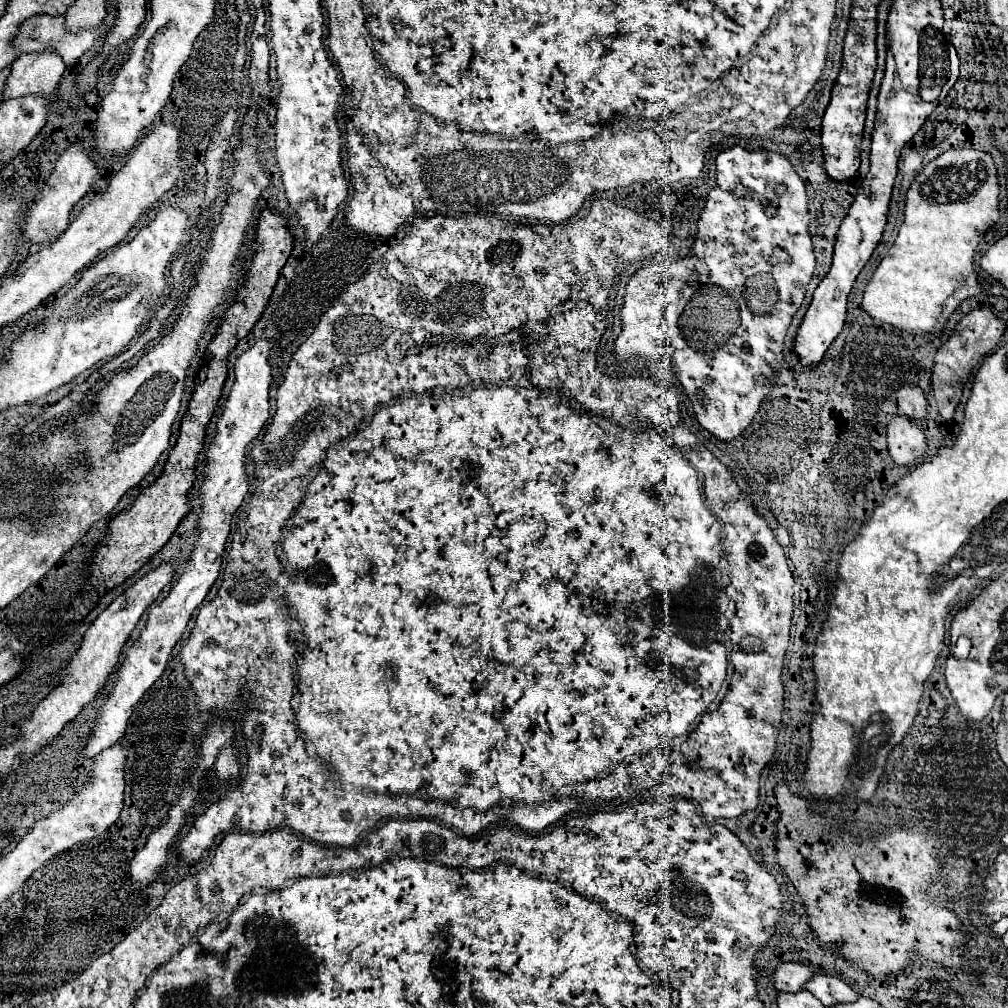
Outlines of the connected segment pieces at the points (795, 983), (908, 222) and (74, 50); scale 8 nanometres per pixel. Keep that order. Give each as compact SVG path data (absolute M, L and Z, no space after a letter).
M782 962L774 968L772 984L780 992L800 992L804 990L804 984L812 978L812 972L804 964L796 962Z
M970 148L948 150L932 160L910 184L904 204L904 222L898 238L878 264L862 298L862 310L876 320L910 334L932 334L942 330L948 298L964 288L964 300L980 294L980 282L974 272L974 250L990 226L998 220L998 176L990 154Z
M38 14L20 24L20 34L14 38L14 48L18 52L42 52L52 50L62 56L64 64L70 66L78 62L78 58L96 44L102 44L104 28L90 28L84 32L68 32L64 28L64 16L48 16Z

